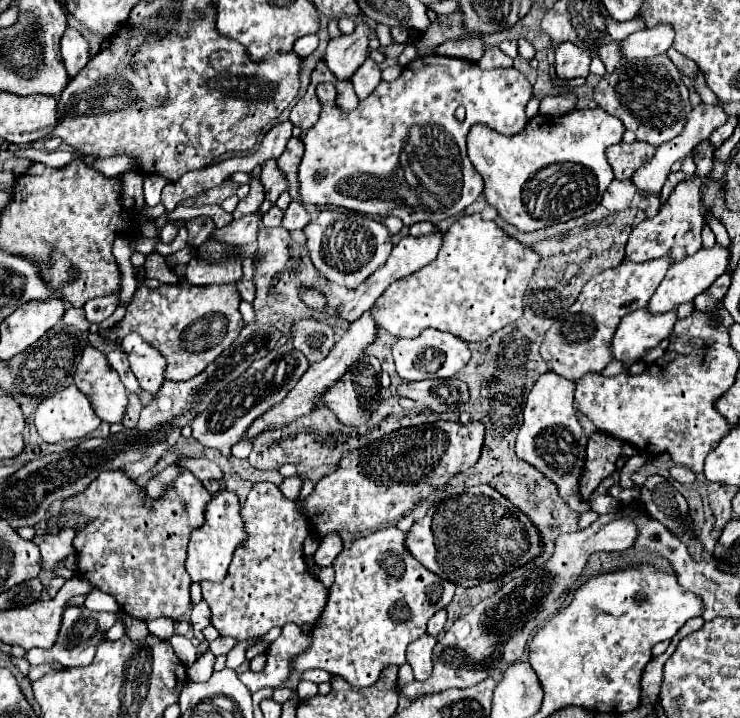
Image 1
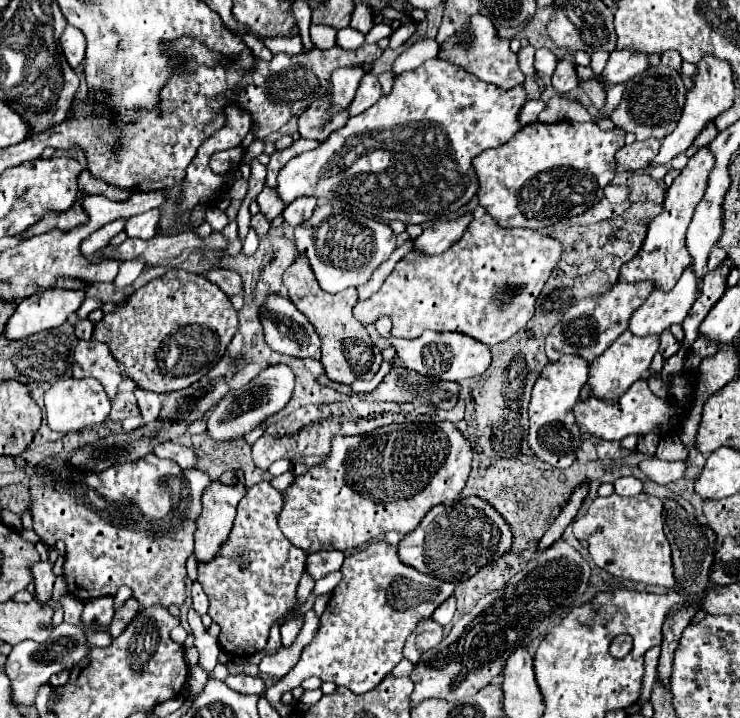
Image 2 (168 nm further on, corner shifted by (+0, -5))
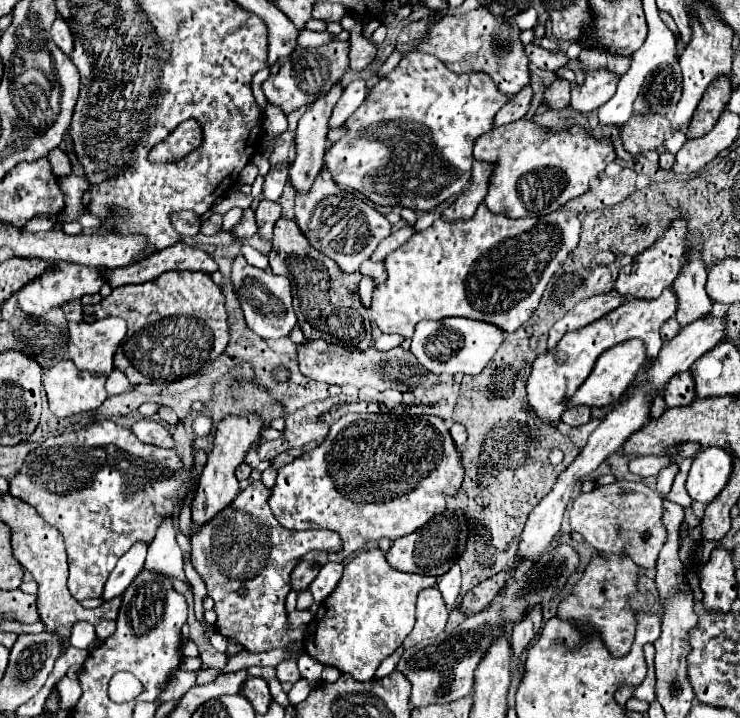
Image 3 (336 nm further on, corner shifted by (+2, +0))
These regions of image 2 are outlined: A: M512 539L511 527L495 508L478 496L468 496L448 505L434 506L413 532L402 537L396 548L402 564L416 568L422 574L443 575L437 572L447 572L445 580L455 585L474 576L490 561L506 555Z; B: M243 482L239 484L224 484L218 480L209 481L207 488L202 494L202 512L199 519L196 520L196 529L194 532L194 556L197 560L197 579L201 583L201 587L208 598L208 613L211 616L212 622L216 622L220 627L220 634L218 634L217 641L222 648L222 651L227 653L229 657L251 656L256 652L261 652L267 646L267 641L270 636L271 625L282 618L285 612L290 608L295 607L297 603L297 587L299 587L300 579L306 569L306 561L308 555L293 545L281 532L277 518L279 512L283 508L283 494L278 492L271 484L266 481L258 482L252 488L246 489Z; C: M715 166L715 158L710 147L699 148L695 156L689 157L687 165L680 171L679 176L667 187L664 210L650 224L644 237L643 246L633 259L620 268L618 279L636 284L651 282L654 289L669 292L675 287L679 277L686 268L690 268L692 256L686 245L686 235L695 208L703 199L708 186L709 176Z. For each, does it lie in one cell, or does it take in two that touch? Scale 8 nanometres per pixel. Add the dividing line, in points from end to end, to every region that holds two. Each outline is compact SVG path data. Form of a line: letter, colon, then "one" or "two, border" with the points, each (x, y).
A: one
B: two, border (246, 489), (238, 502), (234, 520), (226, 538), (212, 559), (198, 563)
C: one

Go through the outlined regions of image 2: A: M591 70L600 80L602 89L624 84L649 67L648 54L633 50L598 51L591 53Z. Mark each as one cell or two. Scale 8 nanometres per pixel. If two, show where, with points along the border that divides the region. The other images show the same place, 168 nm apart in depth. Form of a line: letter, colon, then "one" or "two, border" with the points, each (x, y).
A: two, border (610, 53), (604, 66), (599, 79)

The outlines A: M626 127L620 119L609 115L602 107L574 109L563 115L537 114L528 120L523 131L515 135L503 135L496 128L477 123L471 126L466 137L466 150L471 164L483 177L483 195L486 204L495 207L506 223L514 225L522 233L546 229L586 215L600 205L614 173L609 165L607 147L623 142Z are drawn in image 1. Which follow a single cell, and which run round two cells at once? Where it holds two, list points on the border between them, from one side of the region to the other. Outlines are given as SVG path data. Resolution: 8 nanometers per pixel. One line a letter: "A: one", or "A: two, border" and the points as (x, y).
A: one

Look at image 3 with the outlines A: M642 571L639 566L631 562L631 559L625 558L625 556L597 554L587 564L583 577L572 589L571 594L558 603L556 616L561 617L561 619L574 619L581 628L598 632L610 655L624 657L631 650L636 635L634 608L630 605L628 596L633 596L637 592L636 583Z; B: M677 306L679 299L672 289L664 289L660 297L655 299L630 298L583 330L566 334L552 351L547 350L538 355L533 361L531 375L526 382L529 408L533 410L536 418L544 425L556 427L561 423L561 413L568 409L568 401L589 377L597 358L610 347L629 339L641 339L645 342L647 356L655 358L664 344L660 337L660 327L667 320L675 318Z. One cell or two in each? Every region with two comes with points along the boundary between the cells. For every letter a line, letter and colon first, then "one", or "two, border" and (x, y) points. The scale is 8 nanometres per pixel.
A: one
B: one

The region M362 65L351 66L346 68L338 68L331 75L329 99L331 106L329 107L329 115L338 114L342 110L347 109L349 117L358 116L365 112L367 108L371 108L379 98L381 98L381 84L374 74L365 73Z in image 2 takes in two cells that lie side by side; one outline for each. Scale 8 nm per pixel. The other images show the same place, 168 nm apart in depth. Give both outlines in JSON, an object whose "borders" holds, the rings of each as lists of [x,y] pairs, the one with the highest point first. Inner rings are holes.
{"borders":[[[[362,65],[338,68],[331,75],[329,115],[346,110],[353,98],[365,72]]],[[[365,73],[363,79],[356,90],[355,97],[347,107],[349,117],[358,116],[371,108],[379,98],[381,98],[381,84],[374,74]]]]}

